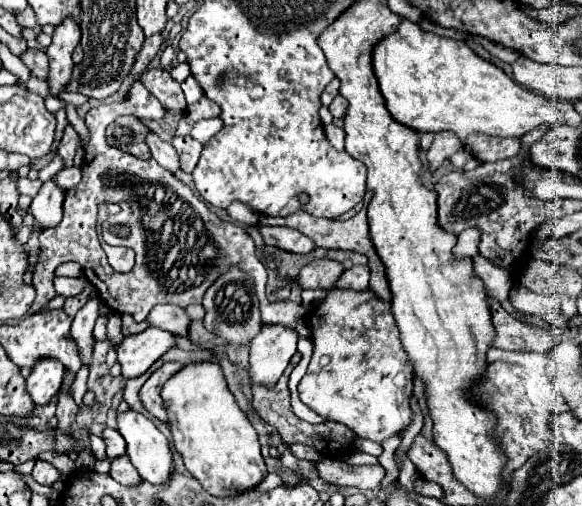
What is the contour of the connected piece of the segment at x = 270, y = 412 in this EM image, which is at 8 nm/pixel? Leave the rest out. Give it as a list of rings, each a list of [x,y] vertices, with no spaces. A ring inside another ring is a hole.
[[[297,353],[293,359],[291,359],[291,363],[289,363],[289,367],[285,369],[285,373],[281,375],[281,379],[273,385],[273,387],[253,387],[251,391],[253,391],[253,407],[255,407],[255,411],[257,411],[257,415],[265,421],[265,423],[269,423],[269,425],[273,425],[277,431],[279,431],[279,435],[281,435],[281,439],[287,443],[287,445],[291,445],[291,443],[303,443],[303,445],[309,445],[309,447],[315,447],[319,453],[323,453],[325,457],[331,457],[331,451],[339,451],[339,453],[343,453],[345,451],[345,445],[353,445],[353,441],[355,441],[355,433],[349,429],[349,427],[345,427],[345,425],[341,425],[341,423],[321,423],[321,425],[311,425],[311,423],[305,423],[305,421],[301,421],[295,413],[293,413],[293,409],[291,409],[291,393],[289,393],[289,389],[287,389],[287,379],[289,379],[289,373],[293,371],[293,367],[299,363],[299,359],[301,359],[301,353]]]

